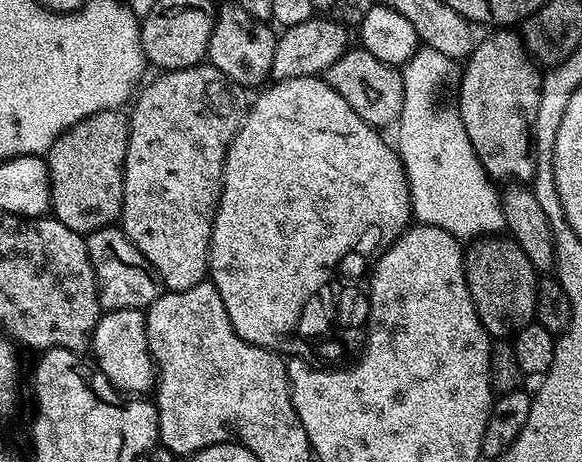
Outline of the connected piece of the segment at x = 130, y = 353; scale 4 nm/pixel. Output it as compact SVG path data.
M119 309L118 311L105 311L97 322L97 328L93 334L91 352L97 360L96 366L109 378L109 382L122 393L149 393L155 387L155 364L153 355L147 345L147 333L145 332L145 317L141 311L131 309Z

